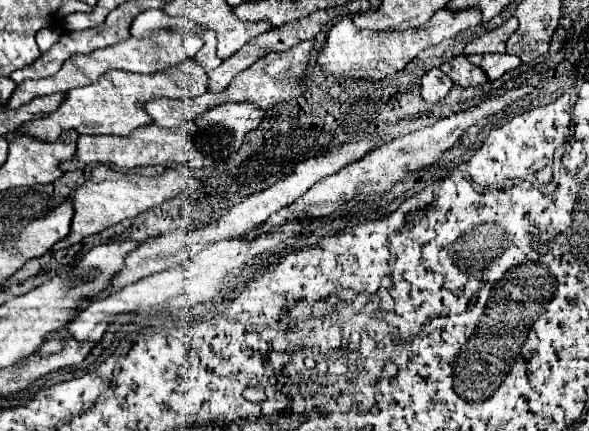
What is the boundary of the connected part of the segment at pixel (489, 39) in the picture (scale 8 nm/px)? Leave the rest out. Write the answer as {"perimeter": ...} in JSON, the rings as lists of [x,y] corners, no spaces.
{"perimeter":[[[511,18],[511,20],[507,20],[503,26],[487,32],[487,34],[483,34],[483,36],[479,36],[479,38],[475,38],[473,42],[469,42],[463,52],[465,52],[467,56],[469,56],[469,54],[487,54],[487,52],[501,52],[501,54],[503,54],[503,52],[505,52],[505,42],[509,40],[509,36],[511,36],[515,30],[517,30],[517,20]]]}

